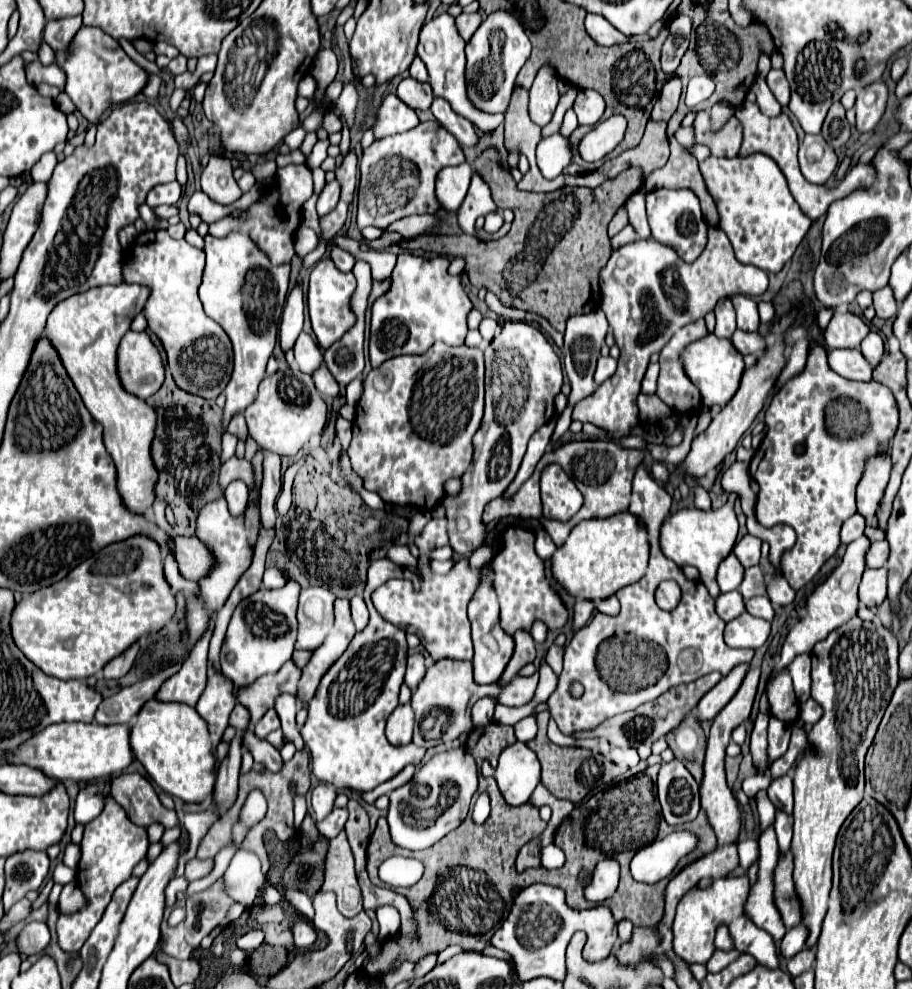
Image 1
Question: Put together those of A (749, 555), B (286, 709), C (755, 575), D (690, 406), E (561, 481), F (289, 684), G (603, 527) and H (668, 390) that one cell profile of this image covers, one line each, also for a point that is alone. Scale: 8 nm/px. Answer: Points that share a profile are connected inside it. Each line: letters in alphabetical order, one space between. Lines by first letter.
A
B
C
D H
E
F
G

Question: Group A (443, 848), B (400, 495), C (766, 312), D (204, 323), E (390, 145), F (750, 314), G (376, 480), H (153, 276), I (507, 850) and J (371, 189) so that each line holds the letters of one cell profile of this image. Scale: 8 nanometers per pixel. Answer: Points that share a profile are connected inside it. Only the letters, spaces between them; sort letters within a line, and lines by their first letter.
A I
B G
C
D H
E J
F

